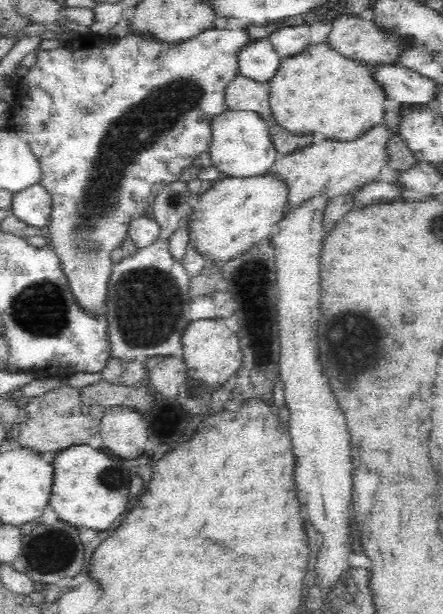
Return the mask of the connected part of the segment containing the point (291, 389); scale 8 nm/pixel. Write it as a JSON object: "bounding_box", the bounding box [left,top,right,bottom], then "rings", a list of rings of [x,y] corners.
{"bounding_box":[270,195,353,594],"rings":[[[315,195],[304,200],[298,207],[287,210],[277,224],[278,231],[270,236],[279,290],[276,302],[280,334],[279,370],[289,412],[287,430],[290,451],[294,456],[295,484],[297,489],[307,493],[309,520],[324,541],[316,563],[316,575],[321,578],[318,586],[323,594],[352,567],[348,558],[353,552],[350,536],[353,476],[350,436],[343,413],[336,405],[316,357],[319,262],[322,240],[326,235],[325,210],[329,200],[327,195]]]}

